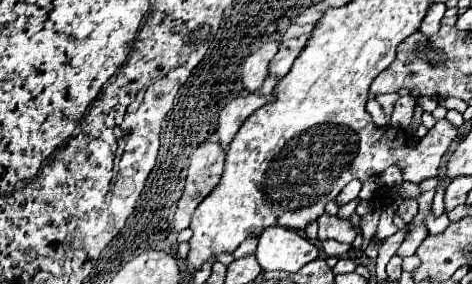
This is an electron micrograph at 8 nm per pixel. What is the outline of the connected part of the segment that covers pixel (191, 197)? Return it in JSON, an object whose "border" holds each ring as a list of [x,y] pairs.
{"border":[[[214,137],[200,143],[200,147],[192,153],[186,187],[174,215],[176,231],[190,227],[190,219],[198,203],[202,203],[210,195],[210,191],[220,183],[224,161],[226,161],[226,149],[222,149],[218,139]]]}

